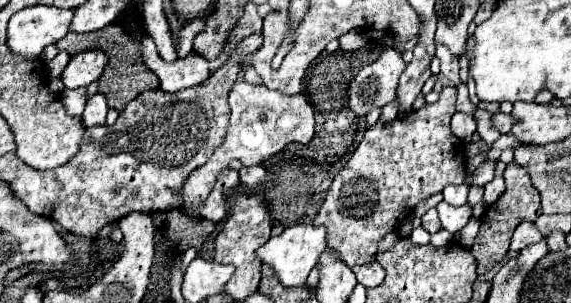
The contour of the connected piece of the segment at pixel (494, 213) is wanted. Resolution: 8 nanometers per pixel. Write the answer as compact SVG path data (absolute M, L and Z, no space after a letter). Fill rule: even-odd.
M509 163L503 177L505 177L507 189L499 197L497 203L493 203L485 209L485 213L481 217L481 229L479 229L475 243L471 247L471 253L477 259L477 275L487 273L499 261L503 261L503 257L509 251L511 235L521 221L535 221L541 215L541 199L539 199L539 193L535 191L535 187L531 183L531 177L527 175L527 171L523 171L523 167L519 167L517 163Z

